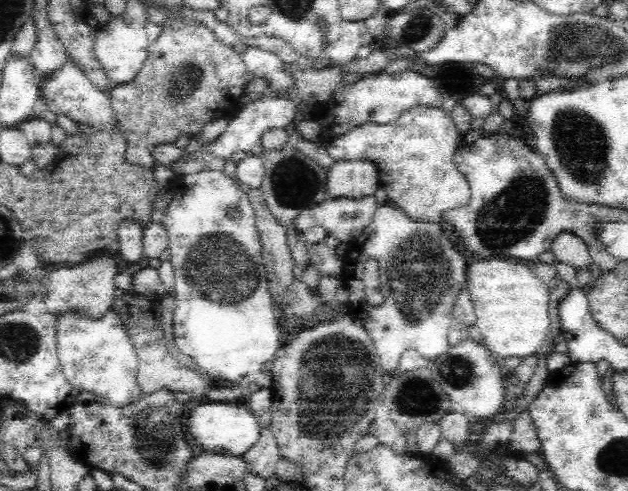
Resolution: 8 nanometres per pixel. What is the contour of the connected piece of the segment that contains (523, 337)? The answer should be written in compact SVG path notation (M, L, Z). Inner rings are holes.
M513 259L477 261L467 269L467 291L475 305L477 329L491 353L505 361L509 357L525 359L545 345L551 327L551 293L549 287L535 275L535 269L529 269L523 261Z

